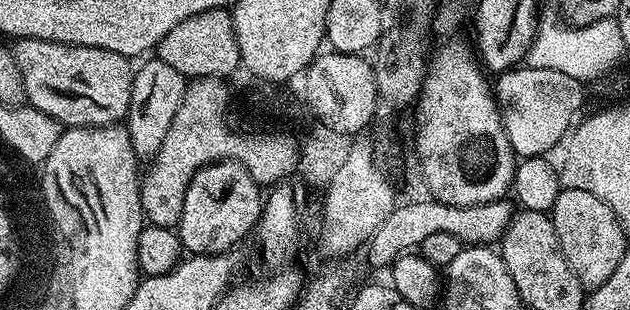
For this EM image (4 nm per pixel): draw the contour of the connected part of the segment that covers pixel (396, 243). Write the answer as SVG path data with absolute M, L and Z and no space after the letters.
M503 196L475 206L449 206L433 200L414 200L418 202L406 202L403 206L402 203L395 205L394 210L388 212L388 220L384 220L384 224L380 224L380 228L376 228L376 232L370 238L370 262L374 266L389 267L403 252L421 247L422 242L428 240L428 236L432 236L432 232L441 230L451 230L467 246L501 243L504 232L516 213L515 203L510 203L508 199L509 197Z

